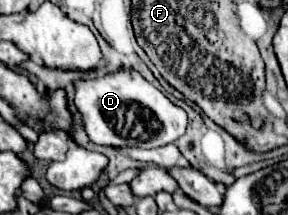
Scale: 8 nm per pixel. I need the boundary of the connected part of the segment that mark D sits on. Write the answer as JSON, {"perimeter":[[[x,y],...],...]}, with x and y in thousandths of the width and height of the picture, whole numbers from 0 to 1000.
{"perimeter":[[[396,335],[396,344],[368,344],[354,363],[326,363],[326,372],[271,372],[264,381],[264,447],[257,447],[257,484],[271,502],[278,530],[292,530],[292,577],[299,577],[299,614],[313,633],[319,660],[354,670],[354,679],[389,679],[389,688],[458,688],[458,679],[486,679],[486,688],[549,688],[549,679],[576,679],[611,660],[653,577],[646,521],[597,484],[542,400],[528,400],[521,381],[507,381],[479,335]]]}

